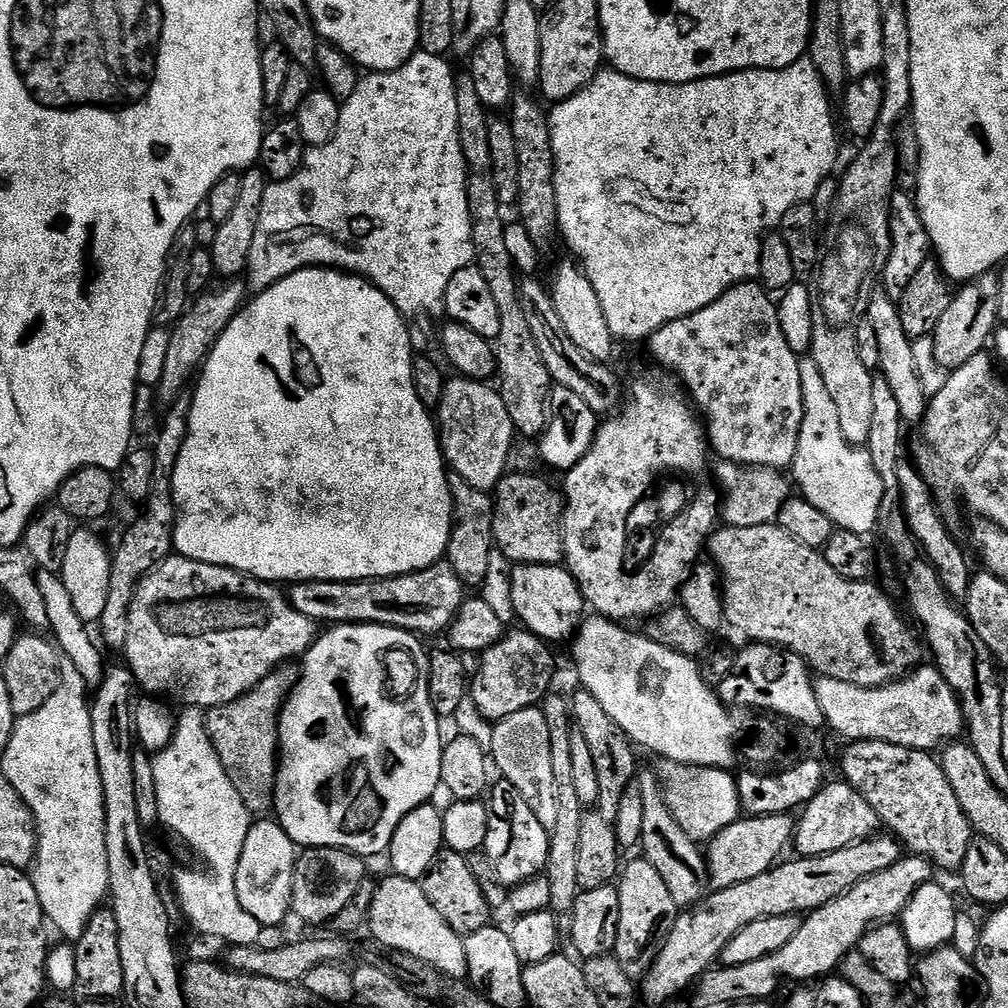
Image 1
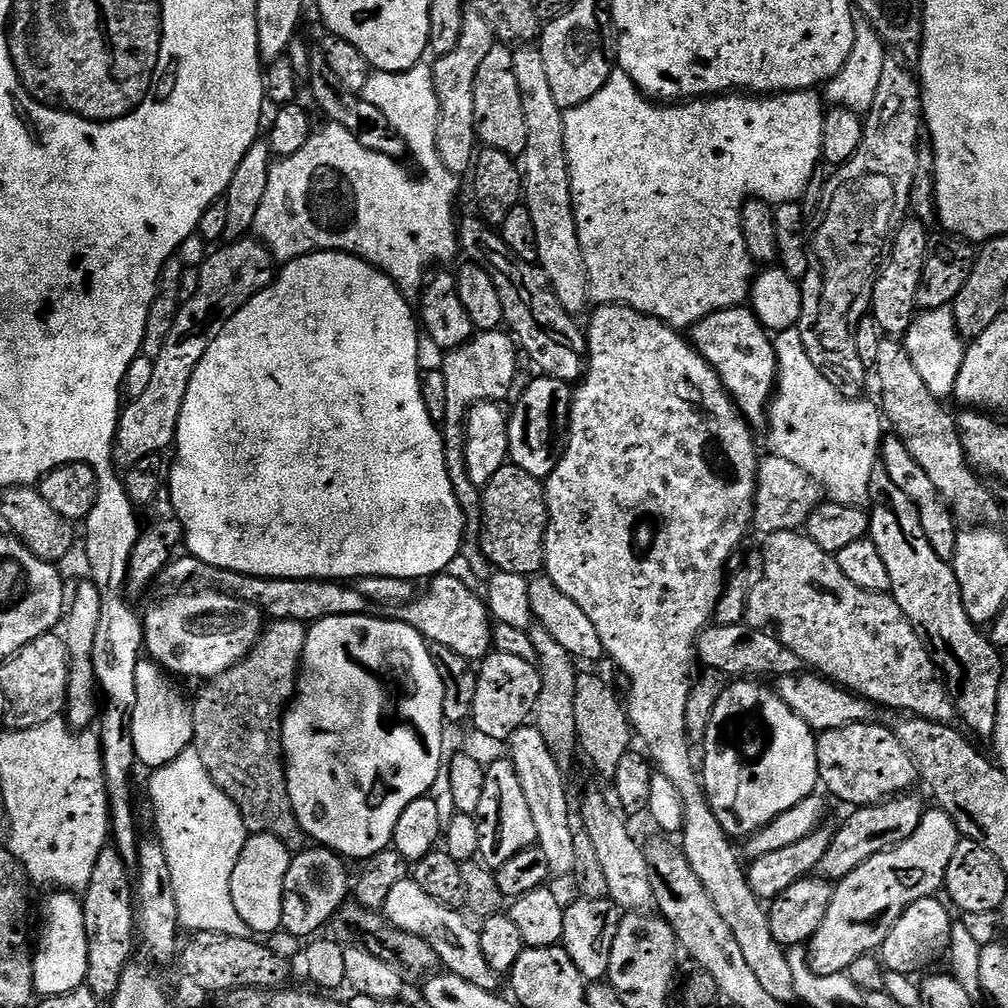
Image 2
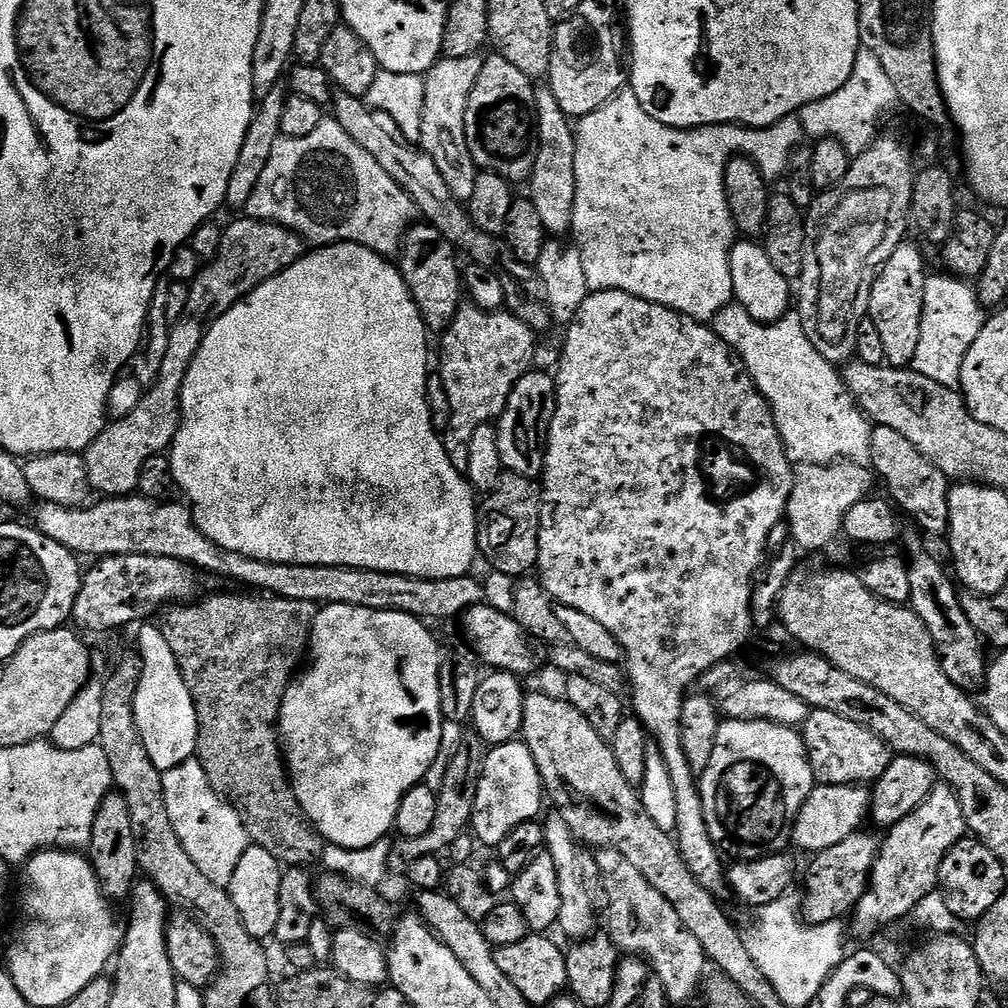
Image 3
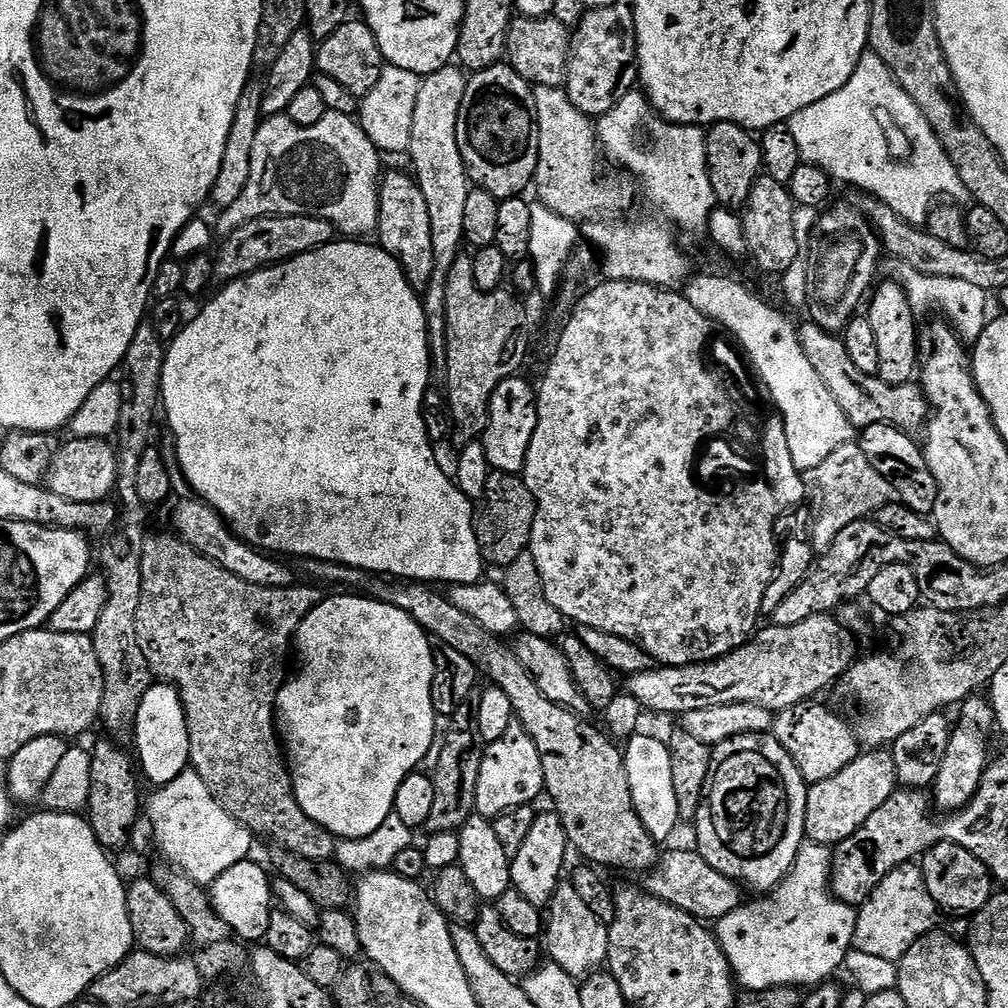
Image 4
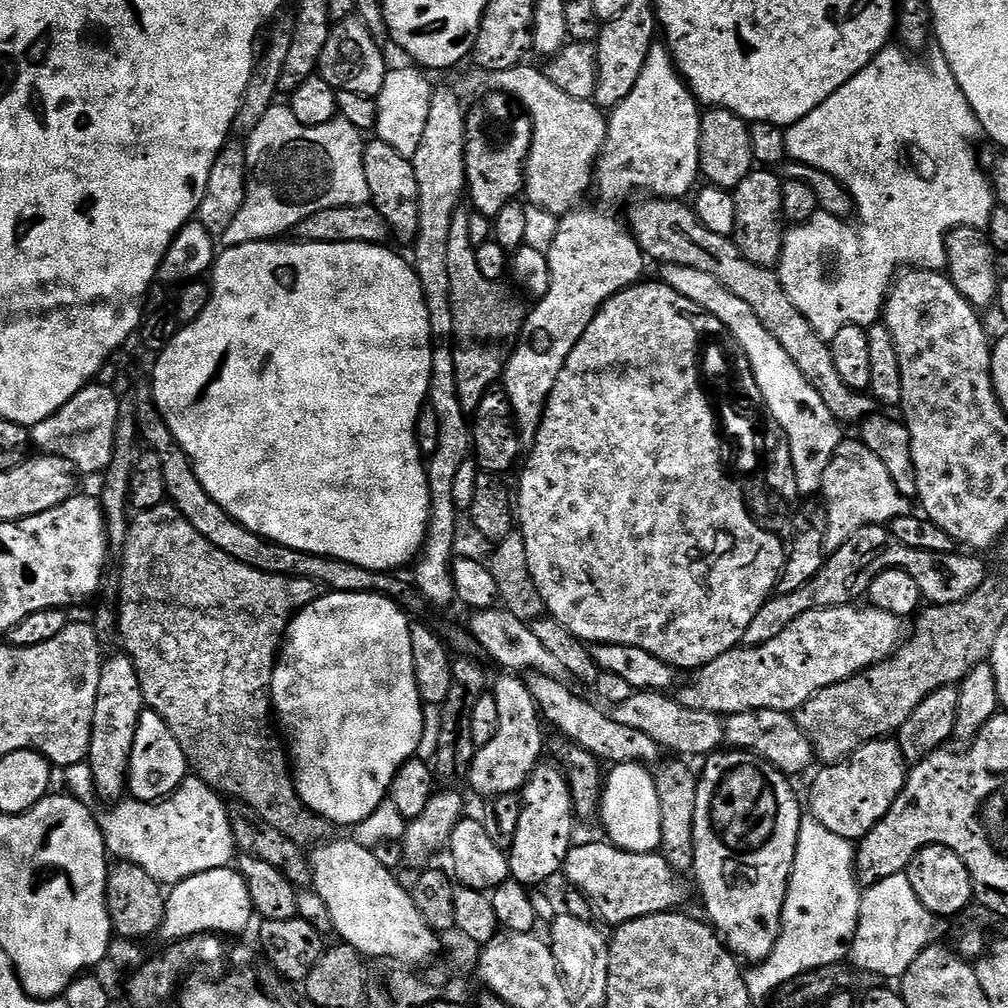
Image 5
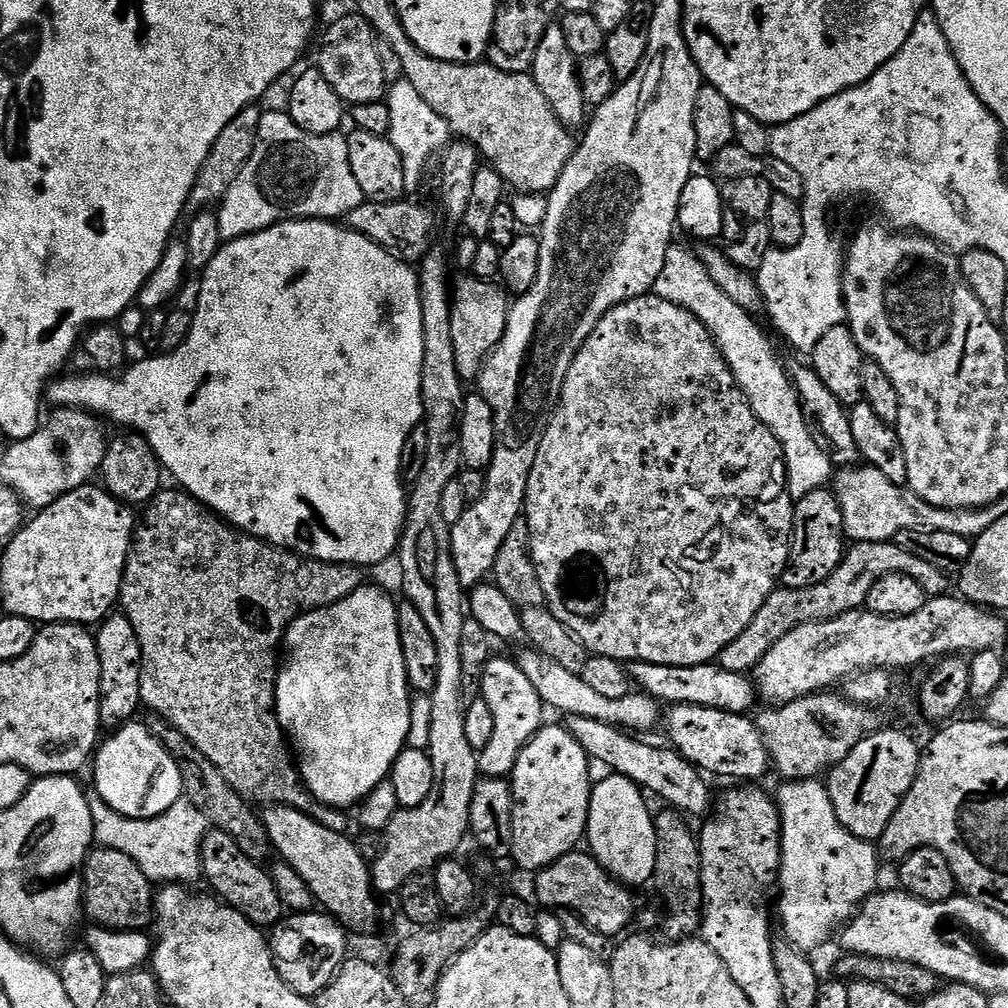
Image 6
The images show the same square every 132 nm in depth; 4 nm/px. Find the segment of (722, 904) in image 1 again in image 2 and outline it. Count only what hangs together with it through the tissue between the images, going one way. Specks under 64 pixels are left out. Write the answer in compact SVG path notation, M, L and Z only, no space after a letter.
M913 794L893 796L879 804L860 806L856 812L828 841L828 852L822 857L818 865L821 877L829 881L838 882L846 878L846 874L854 874L862 862L874 858L874 854L887 852L889 848L906 842L918 830L922 822L926 805Z

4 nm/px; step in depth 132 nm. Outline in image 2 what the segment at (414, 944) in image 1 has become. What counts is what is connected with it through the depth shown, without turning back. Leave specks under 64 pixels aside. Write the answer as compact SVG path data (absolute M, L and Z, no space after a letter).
M405 878L398 882L398 886L394 886L394 890L390 890L382 909L386 919L398 926L398 930L406 930L406 934L416 934L428 941L429 946L436 951L437 961L441 965L444 963L451 975L487 992L496 992L501 977L492 969L490 962L486 962L486 954L482 954L480 933L468 925L469 917L463 911L460 913L456 910L451 904L430 898L430 894L426 894L426 890L422 890L422 886L418 886L418 882L411 878Z

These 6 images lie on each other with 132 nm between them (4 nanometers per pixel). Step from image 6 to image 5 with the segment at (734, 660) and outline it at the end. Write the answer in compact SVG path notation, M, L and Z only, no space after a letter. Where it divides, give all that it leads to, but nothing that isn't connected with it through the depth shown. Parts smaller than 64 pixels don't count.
M879 524L866 526L858 530L858 534L850 534L850 538L846 538L846 542L842 542L842 546L838 546L838 550L825 559L822 570L818 570L816 577L806 582L806 586L794 590L794 594L776 594L767 600L762 610L754 614L754 622L750 622L743 643L750 647L758 647L770 642L770 638L778 638L778 634L782 634L782 630L786 630L786 626L790 626L794 618L810 610L842 608L859 601L856 599L859 596L861 599L867 593L872 580L878 578L878 574L882 574L887 568L897 568L910 574L910 578L918 582L921 597L929 605L962 602L962 598L970 598L970 594L974 594L974 590L978 590L978 586L982 586L984 581L989 579L990 572L984 569L984 564L980 561L983 559L979 555L960 555L959 551L934 554L926 550L914 550L898 542L898 538L894 538L887 527Z

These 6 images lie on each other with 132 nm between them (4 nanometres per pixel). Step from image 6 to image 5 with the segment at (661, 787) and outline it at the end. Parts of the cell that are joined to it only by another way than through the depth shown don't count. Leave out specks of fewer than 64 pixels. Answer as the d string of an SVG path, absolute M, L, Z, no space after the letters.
M539 674L529 675L526 683L541 717L547 723L549 720L560 731L559 735L563 739L578 745L605 765L652 766L661 759L662 749L658 746L658 742L654 742L654 738L641 734L640 731L633 730L630 726L621 726L619 722L614 722L614 718L610 718L603 707L595 708L590 701L583 700L582 697L571 692L566 686L567 683Z

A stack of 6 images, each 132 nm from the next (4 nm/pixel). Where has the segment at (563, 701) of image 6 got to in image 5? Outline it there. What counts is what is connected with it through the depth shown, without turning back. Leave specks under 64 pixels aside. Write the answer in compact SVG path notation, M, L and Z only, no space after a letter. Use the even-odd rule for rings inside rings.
M503 606L481 608L471 613L472 617L466 621L466 627L472 633L477 649L480 648L496 664L501 664L504 670L512 674L539 674L563 681L566 673L562 662L554 658L545 646L542 646L534 634L531 623L527 620L514 618ZM633 691L632 696L626 698L626 702L611 705L607 714L621 726L630 726L633 730L654 738L654 742L658 742L658 746L665 753L675 754L680 758L707 758L725 743L724 720L719 715L700 709L688 709L680 705L676 698L662 692Z

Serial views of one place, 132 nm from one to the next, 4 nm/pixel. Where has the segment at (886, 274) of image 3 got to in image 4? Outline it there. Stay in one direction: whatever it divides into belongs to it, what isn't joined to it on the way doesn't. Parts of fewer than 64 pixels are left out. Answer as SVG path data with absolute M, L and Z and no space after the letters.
M903 283L884 284L880 289L878 288L871 293L872 301L870 301L870 296L866 304L866 315L874 330L878 345L878 376L882 382L886 382L890 386L911 384L918 372L918 356L916 360L916 340L918 344L916 321L918 321L918 316L912 311L910 298L904 292Z

